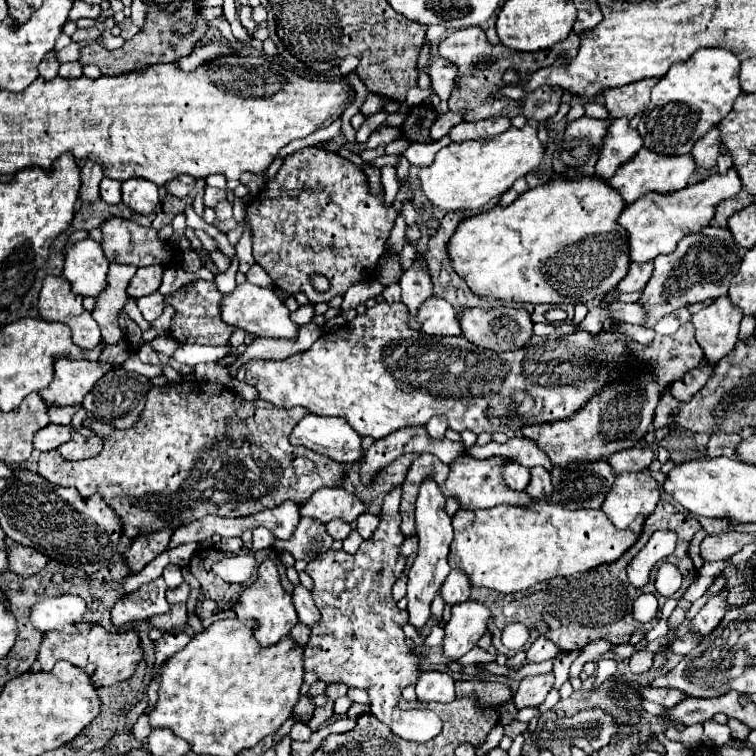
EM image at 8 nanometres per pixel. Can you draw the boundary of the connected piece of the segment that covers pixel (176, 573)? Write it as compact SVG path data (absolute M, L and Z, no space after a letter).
M170 565L170 567L166 567L166 571L164 571L164 579L166 579L166 585L168 585L170 589L178 587L178 585L182 583L180 567L178 567L178 565Z

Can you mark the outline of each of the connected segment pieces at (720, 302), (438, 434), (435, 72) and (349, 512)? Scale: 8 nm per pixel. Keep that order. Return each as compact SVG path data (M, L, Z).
M728 295L718 297L712 305L692 315L696 341L702 347L710 367L734 351L742 317L742 309L736 307Z
M434 417L428 421L428 433L434 437L434 439L442 439L444 437L444 431L448 429L448 419L446 417Z
M436 57L430 65L428 65L428 75L430 75L430 81L432 81L432 91L442 99L442 101L448 101L450 97L450 91L454 89L454 79L456 79L456 67L454 63L442 59L442 57Z
M330 487L330 489L318 489L308 503L302 505L302 515L314 517L322 523L328 523L332 519L342 521L354 521L360 513L366 511L366 505L352 493L344 491L342 487Z

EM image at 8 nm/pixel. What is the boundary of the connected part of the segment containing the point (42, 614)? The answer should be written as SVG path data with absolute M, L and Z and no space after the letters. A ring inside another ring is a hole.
M78 595L48 597L34 607L30 621L44 633L48 631L74 633L76 623L82 621L84 613L86 613L86 601Z

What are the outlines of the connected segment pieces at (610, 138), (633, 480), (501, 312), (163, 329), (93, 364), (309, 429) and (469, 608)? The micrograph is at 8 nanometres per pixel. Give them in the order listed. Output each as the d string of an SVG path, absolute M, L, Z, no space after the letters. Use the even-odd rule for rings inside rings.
M626 117L614 119L608 125L608 131L604 135L604 145L602 145L602 153L596 163L594 175L604 181L610 179L616 167L626 163L640 149L642 149L642 137L638 135L636 129L630 129L628 119Z
M644 471L620 473L600 509L618 529L628 529L636 515L652 515L658 501L660 485Z
M496 307L492 311L482 311L482 309L462 311L460 327L462 327L462 335L472 345L482 347L482 349L492 349L492 351L520 349L532 337L532 319L530 319L528 311L526 309L514 309L514 307Z
M165 304L162 315L160 315L158 319L151 323L151 328L158 332L158 336L163 336L167 334L174 313L174 308L171 305Z
M58 359L54 363L54 379L40 395L52 405L62 405L62 401L82 401L94 383L110 369L112 365L102 361Z
M306 415L290 433L292 445L304 445L336 463L356 463L362 459L360 435L338 417Z
M464 601L452 607L452 617L444 625L444 655L452 661L458 661L466 655L478 639L488 631L490 609L480 601Z

